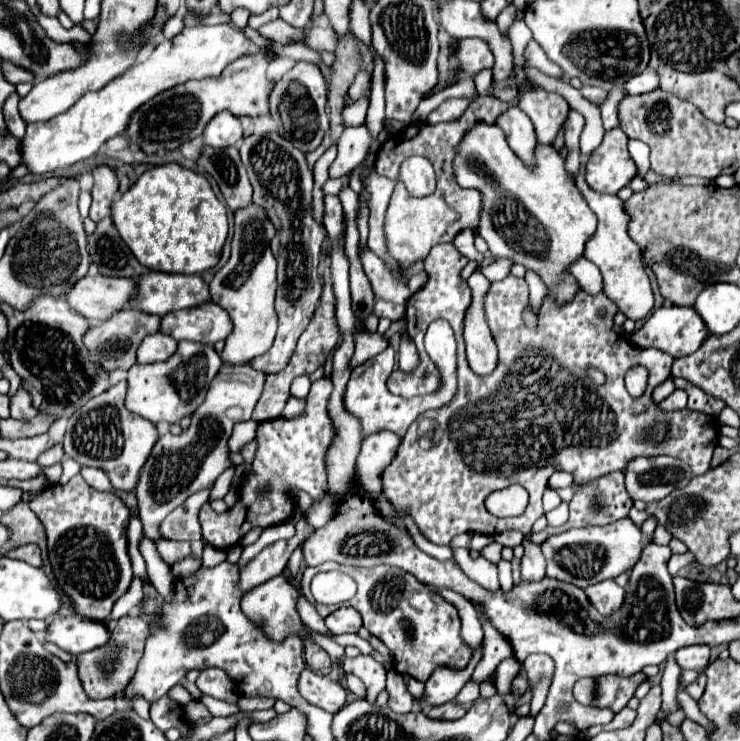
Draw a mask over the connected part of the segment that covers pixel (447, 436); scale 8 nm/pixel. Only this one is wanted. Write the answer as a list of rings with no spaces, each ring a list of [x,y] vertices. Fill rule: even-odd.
[[[439,244],[431,248],[431,254],[425,258],[425,272],[429,274],[429,282],[409,298],[405,314],[407,334],[417,346],[419,364],[413,372],[395,370],[387,380],[387,388],[399,396],[421,396],[435,392],[439,386],[439,370],[427,356],[423,336],[427,332],[427,326],[437,318],[445,318],[451,324],[457,340],[457,396],[453,396],[453,400],[445,408],[423,412],[413,422],[413,466],[401,466],[399,454],[395,454],[391,464],[381,474],[381,486],[387,502],[395,508],[397,514],[409,514],[415,520],[419,532],[429,542],[447,546],[453,536],[479,530],[483,530],[481,534],[485,536],[495,536],[507,530],[519,530],[523,534],[529,534],[533,522],[543,514],[541,496],[551,472],[555,470],[567,470],[575,476],[575,482],[583,484],[607,472],[623,470],[627,462],[637,456],[659,454],[667,454],[687,462],[693,474],[705,474],[711,468],[711,456],[717,446],[715,438],[719,434],[715,418],[703,412],[685,412],[683,416],[683,412],[665,414],[657,410],[657,406],[651,400],[651,392],[655,388],[653,382],[663,382],[665,378],[669,378],[673,356],[651,348],[641,350],[629,344],[627,338],[621,338],[621,334],[615,332],[611,324],[611,318],[617,312],[617,308],[605,294],[589,296],[585,292],[579,292],[575,300],[569,302],[565,308],[557,308],[549,300],[545,300],[539,318],[539,330],[533,332],[521,320],[521,312],[529,304],[527,282],[515,276],[507,276],[501,282],[493,282],[491,292],[485,298],[485,312],[493,340],[499,350],[499,362],[489,376],[473,374],[463,344],[463,316],[471,302],[471,290],[465,282],[459,280],[459,272],[468,262],[469,260],[461,256],[453,244]],[[587,366],[595,366],[605,372],[605,386],[593,386],[589,382],[589,378],[585,376]],[[633,366],[645,366],[649,372],[647,390],[639,398],[631,398],[625,390],[625,374]],[[661,418],[667,418],[665,424],[669,424],[669,436],[665,436],[661,444],[649,444],[649,440],[643,440],[643,436],[649,430],[649,424],[657,424],[657,420]],[[511,484],[521,484],[523,488],[527,488],[531,496],[527,512],[519,518],[497,518],[489,514],[489,510],[485,508],[485,496],[489,496],[493,490],[507,488]]]

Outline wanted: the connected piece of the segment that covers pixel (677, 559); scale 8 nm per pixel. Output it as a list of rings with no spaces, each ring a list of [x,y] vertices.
[[[687,551],[685,554],[672,555],[668,562],[668,572],[672,577],[674,577],[681,568],[694,561],[695,558],[689,551]]]

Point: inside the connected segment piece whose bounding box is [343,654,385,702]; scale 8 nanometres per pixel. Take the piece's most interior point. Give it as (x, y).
(371, 673)

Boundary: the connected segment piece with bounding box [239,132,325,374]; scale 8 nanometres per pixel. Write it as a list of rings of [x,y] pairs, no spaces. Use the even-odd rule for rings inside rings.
[[[277,132],[263,134],[263,136],[247,136],[241,140],[239,146],[241,160],[245,164],[245,170],[249,174],[251,186],[253,186],[253,202],[261,204],[271,222],[277,228],[277,240],[279,240],[279,250],[275,254],[279,268],[277,268],[277,300],[275,300],[275,310],[279,316],[279,328],[273,346],[269,352],[253,358],[249,364],[251,368],[257,368],[259,372],[271,374],[271,372],[281,372],[305,328],[309,326],[309,320],[313,318],[321,286],[319,286],[319,252],[321,252],[321,242],[325,238],[325,232],[319,228],[319,224],[311,218],[311,190],[313,190],[313,172],[309,170],[305,162],[305,154],[289,140],[281,138]]]

